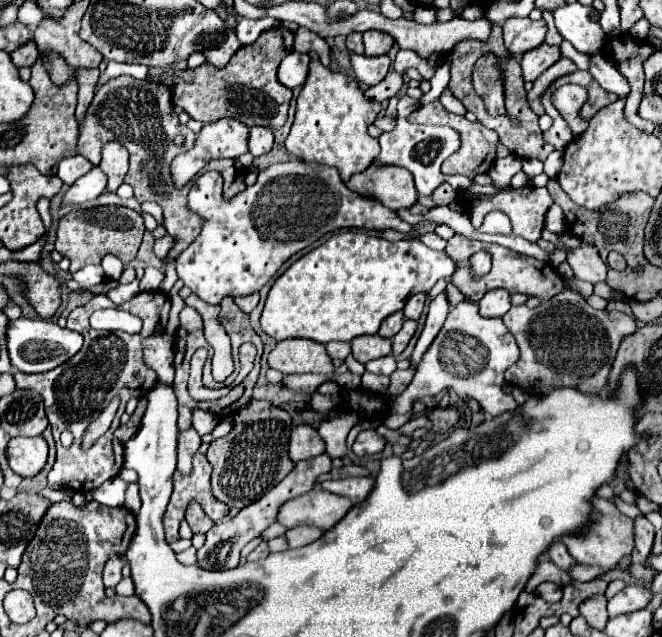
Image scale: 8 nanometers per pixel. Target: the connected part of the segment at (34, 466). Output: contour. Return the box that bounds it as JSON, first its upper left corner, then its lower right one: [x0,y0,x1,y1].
[7,437,47,477]

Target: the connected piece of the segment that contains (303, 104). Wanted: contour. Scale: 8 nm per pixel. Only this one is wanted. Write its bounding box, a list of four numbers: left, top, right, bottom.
[285,55,379,183]

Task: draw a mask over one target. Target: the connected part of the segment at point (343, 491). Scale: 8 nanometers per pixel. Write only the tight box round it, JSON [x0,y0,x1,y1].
[321,477,375,503]

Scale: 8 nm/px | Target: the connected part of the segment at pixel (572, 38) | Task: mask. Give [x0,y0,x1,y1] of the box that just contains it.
[553,3,607,53]

